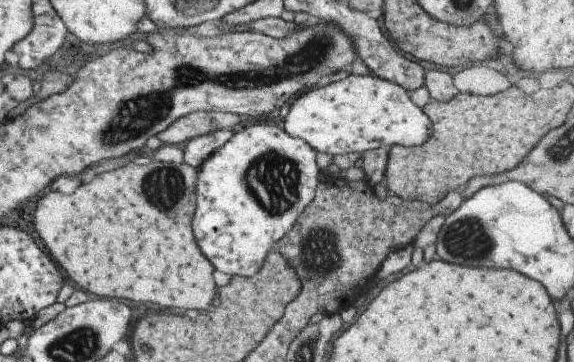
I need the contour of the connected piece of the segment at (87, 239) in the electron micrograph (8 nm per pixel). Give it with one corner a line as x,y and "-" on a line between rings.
152,160
146,165
126,165
114,173
96,175
90,183
82,183
72,195
62,195
58,191
44,195
34,213
34,229
60,269
64,269
74,283
98,297
204,311
212,305
218,287
212,277
214,267
202,255
192,235
192,217
196,211
194,187
198,177
199,171
185,162
172,165
172,162

